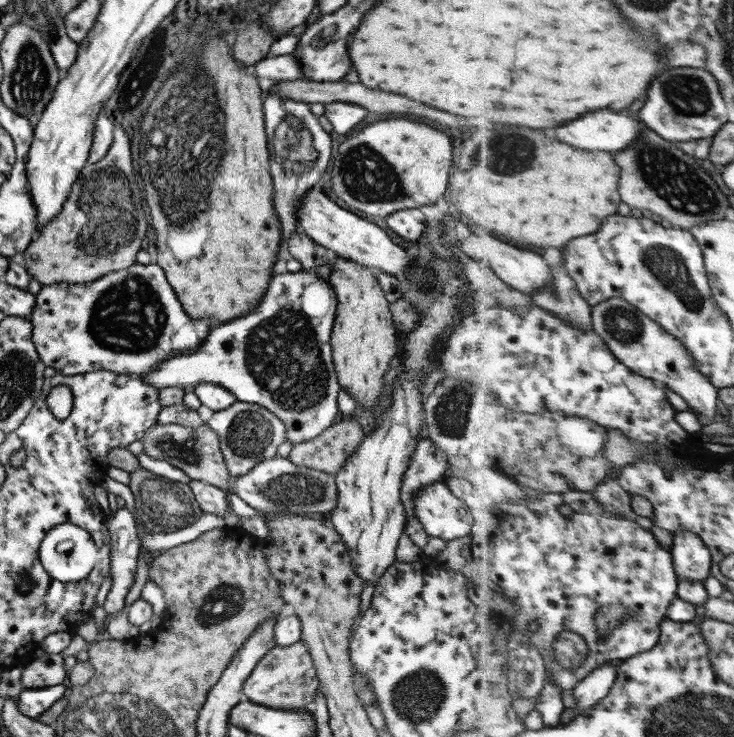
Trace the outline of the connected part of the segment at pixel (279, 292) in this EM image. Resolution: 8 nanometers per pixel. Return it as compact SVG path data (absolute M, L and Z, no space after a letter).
M313 270L273 275L268 286L261 298L261 306L257 306L253 312L210 327L204 342L196 350L159 362L145 375L140 375L139 380L156 389L193 388L195 384L203 382L220 386L233 394L235 400L257 404L272 412L284 424L285 440L293 446L323 433L327 426L334 424L339 412L336 398L340 388L331 362L330 344L337 305L333 290Z

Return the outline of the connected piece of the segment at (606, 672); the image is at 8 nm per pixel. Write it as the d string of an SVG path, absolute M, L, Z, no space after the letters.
M618 663L605 664L574 687L574 696L578 701L575 708L577 715L581 715L585 709L600 705L601 700L610 694L617 680L617 668Z

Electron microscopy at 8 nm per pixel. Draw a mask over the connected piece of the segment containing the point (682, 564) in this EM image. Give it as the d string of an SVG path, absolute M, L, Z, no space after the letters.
M681 530L673 534L671 547L675 571L678 577L691 580L707 580L713 566L713 555L701 535L691 530Z

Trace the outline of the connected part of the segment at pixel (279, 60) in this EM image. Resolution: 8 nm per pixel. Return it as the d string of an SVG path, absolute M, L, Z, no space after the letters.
M291 53L263 57L253 67L253 76L262 82L303 79L301 68Z

